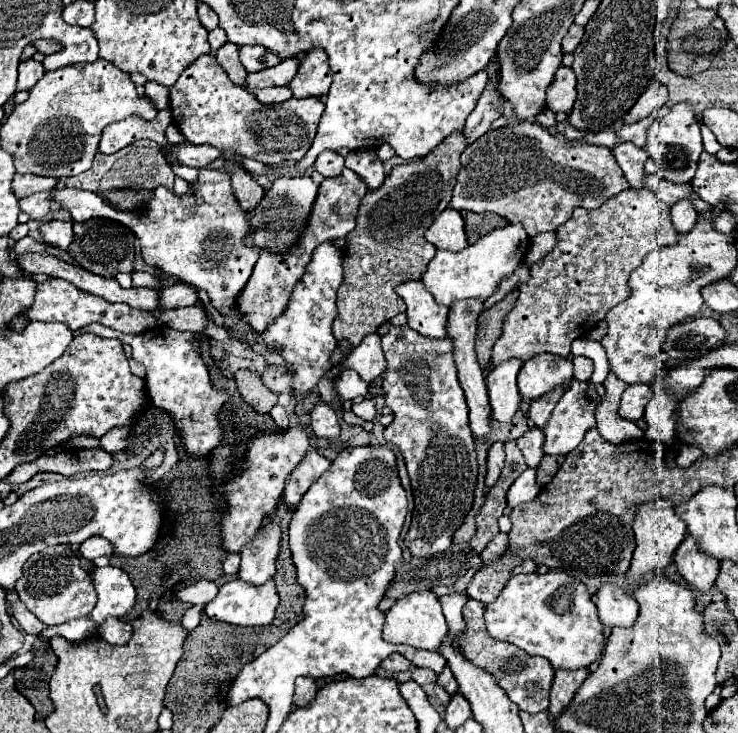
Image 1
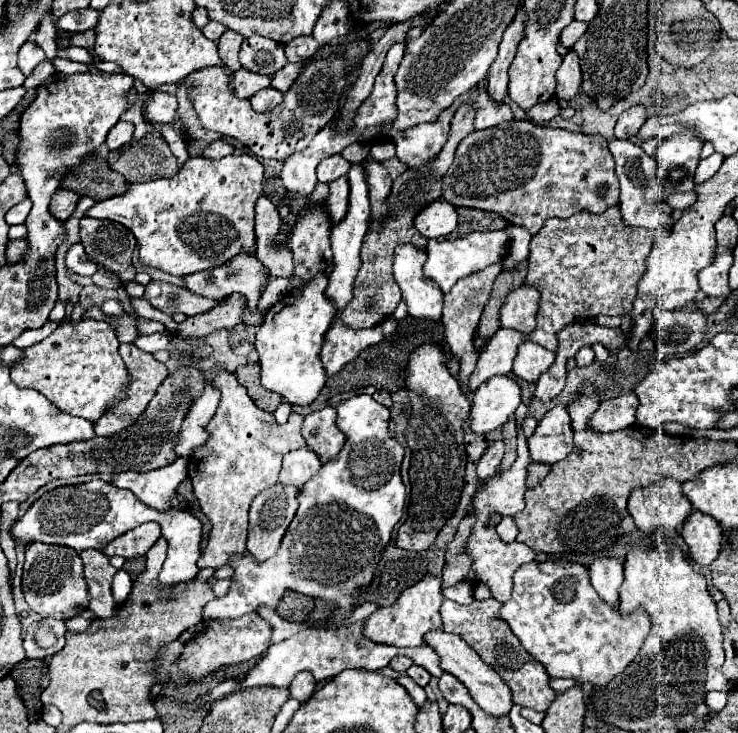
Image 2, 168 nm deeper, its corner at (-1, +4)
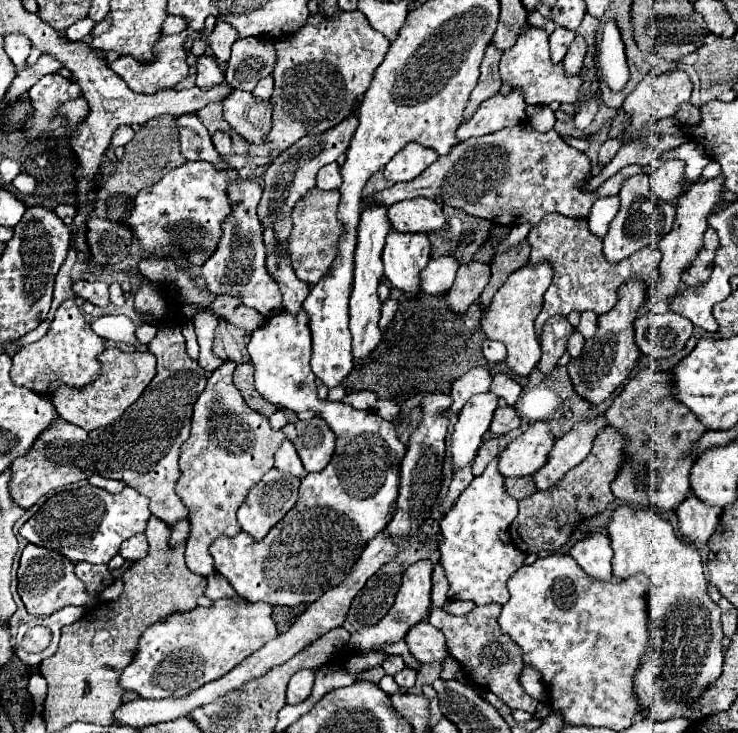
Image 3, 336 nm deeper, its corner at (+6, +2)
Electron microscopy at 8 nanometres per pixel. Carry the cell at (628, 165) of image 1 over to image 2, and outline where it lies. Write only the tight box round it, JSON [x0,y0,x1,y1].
[608,141,674,231]

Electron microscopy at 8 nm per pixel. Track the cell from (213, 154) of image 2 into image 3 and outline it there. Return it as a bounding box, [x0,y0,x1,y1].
[211,131,231,155]

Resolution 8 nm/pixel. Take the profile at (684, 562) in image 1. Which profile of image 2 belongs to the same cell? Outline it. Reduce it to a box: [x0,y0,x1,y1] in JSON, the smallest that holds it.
[682,511,722,565]

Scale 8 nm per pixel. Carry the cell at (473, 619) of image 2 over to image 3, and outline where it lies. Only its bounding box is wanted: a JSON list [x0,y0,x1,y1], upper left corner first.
[429,603,539,715]

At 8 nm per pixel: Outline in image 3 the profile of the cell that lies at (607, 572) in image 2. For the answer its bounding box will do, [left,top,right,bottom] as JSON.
[571,533,613,581]

